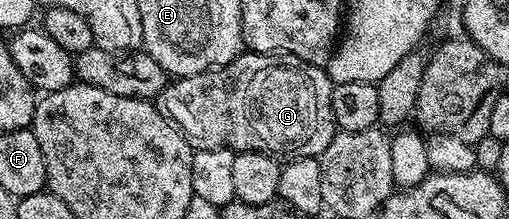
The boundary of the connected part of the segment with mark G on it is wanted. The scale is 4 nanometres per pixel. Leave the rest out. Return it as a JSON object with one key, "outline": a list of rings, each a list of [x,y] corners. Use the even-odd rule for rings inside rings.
{"outline":[[[242,52],[233,62],[217,66],[215,70],[169,81],[164,91],[156,95],[154,105],[163,118],[194,144],[196,150],[227,148],[233,152],[253,150],[273,156],[285,154],[283,157],[288,160],[319,158],[338,132],[332,111],[333,85],[327,69],[312,66],[309,62],[285,60],[275,54]]]}

